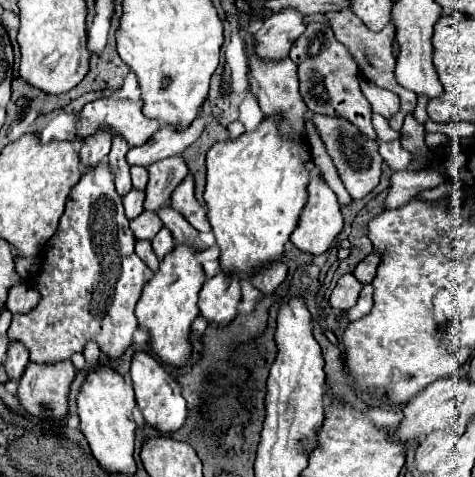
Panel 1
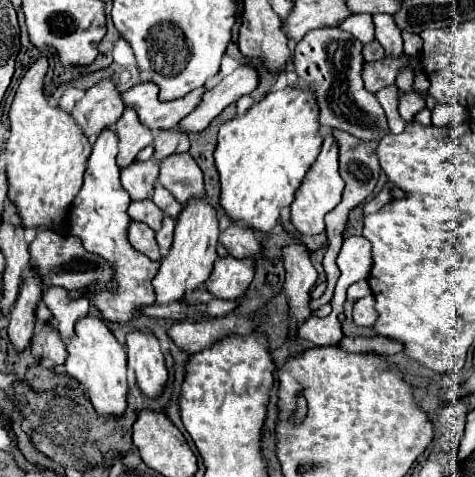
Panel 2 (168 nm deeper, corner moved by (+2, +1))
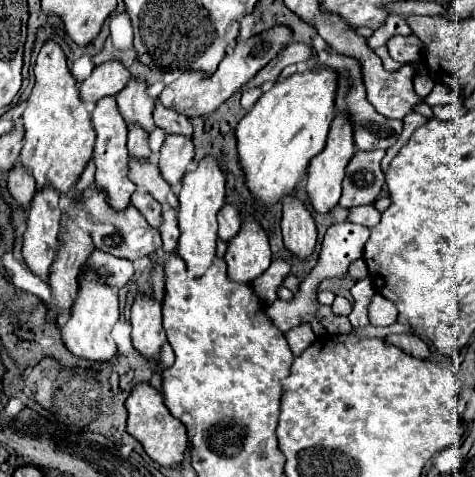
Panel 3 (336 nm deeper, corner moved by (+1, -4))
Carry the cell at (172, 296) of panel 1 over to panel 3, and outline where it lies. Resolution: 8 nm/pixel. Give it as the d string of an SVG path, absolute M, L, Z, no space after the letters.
M201 159L195 163L181 179L181 191L179 191L179 247L177 253L187 263L187 271L197 275L203 275L215 259L217 251L217 211L223 207L225 199L225 175L219 167L217 159Z

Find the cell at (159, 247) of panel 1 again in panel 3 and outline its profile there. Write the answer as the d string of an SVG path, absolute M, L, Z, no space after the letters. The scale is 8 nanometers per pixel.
M165 209L163 211L163 223L159 227L163 237L163 249L167 253L173 253L177 249L179 241L179 227L177 227L177 209Z

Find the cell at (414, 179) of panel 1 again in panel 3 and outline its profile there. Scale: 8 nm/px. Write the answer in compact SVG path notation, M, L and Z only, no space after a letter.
M363 205L363 207L349 209L347 219L351 219L351 223L359 223L359 225L365 225L365 227L375 227L381 219L381 213L373 205Z

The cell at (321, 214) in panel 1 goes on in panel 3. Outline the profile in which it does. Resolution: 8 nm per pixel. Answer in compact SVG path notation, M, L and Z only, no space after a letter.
M337 115L331 123L329 129L329 137L327 137L327 145L325 149L315 155L307 167L307 195L309 201L313 205L313 209L317 213L327 213L329 209L333 209L339 199L341 199L341 181L345 177L345 167L349 163L349 159L355 155L357 147L355 147L355 139L353 139L353 131L351 131L351 117L349 115Z

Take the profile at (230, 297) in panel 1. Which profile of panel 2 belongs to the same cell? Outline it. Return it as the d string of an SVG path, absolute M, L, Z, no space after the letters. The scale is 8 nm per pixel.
M232 256L218 258L210 278L204 282L206 290L220 300L238 300L254 278L254 262L236 260Z

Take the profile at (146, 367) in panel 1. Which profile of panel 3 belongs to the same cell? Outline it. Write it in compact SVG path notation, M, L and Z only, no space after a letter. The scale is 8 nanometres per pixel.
M137 293L131 307L131 339L141 355L147 359L155 359L161 345L167 341L161 321L161 301L157 301L153 295Z

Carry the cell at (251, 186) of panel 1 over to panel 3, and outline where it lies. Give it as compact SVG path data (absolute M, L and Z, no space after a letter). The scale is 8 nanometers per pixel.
M313 67L303 73L293 73L283 81L277 81L269 91L265 91L255 107L239 121L237 125L237 151L239 161L243 165L247 185L265 205L275 205L289 191L301 183L301 177L307 171L309 161L323 151L325 139L329 133L329 125L335 117L335 83L337 75L329 67Z

